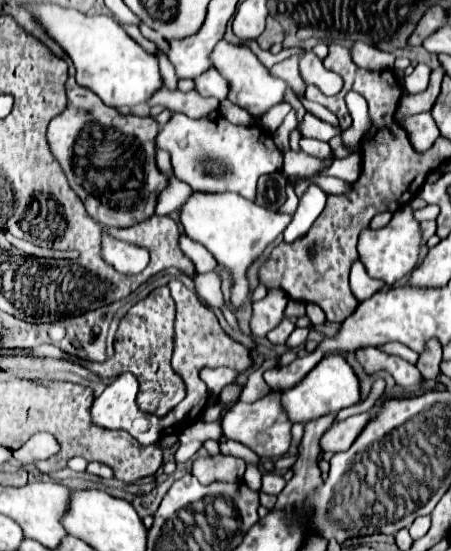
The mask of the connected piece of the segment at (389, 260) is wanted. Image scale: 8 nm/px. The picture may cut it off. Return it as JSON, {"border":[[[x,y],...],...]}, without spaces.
{"border":[[[403,206],[393,214],[393,220],[385,228],[379,228],[379,230],[365,228],[359,236],[357,251],[359,259],[363,262],[365,270],[371,274],[371,278],[379,278],[385,284],[395,284],[417,266],[419,244],[421,244],[419,222],[415,222],[413,210],[409,206]]]}

